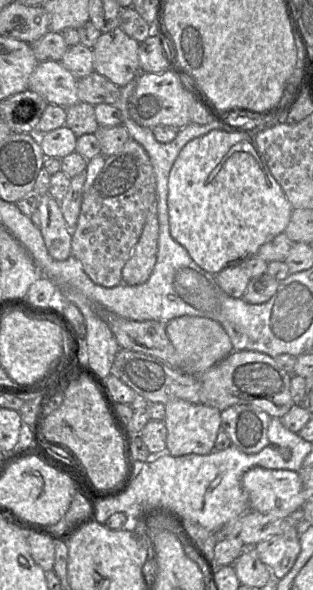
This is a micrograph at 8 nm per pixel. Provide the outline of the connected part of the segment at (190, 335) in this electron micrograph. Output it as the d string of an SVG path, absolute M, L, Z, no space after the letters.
M189 315L174 318L166 324L166 333L180 357L180 370L191 375L202 374L234 351L222 325L209 318Z

